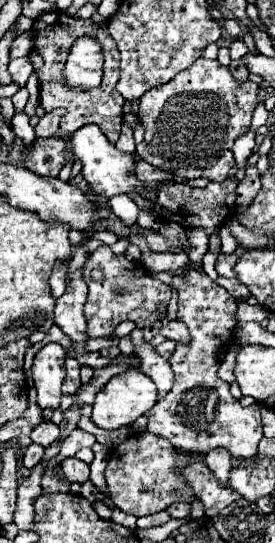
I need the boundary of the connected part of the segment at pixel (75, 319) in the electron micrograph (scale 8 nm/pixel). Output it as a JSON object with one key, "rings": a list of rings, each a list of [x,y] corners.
{"rings":[[[75,250],[67,268],[67,290],[61,298],[57,298],[55,308],[55,324],[75,342],[77,352],[85,352],[85,316],[83,304],[87,296],[87,284],[81,280],[83,264],[87,260],[87,250]]]}

